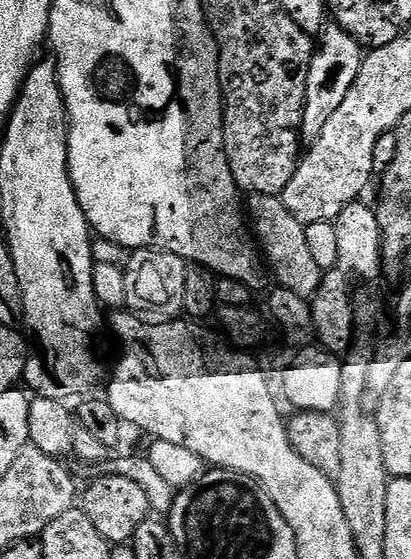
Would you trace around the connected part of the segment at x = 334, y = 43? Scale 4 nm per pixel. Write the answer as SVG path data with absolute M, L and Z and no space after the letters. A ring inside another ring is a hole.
M336 23L328 24L324 28L322 37L319 51L317 53L315 51L310 58L307 85L304 89L304 109L301 114L299 133L308 142L317 139L327 125L328 118L339 109L340 103L347 97L351 85L358 76L363 58L362 44Z

